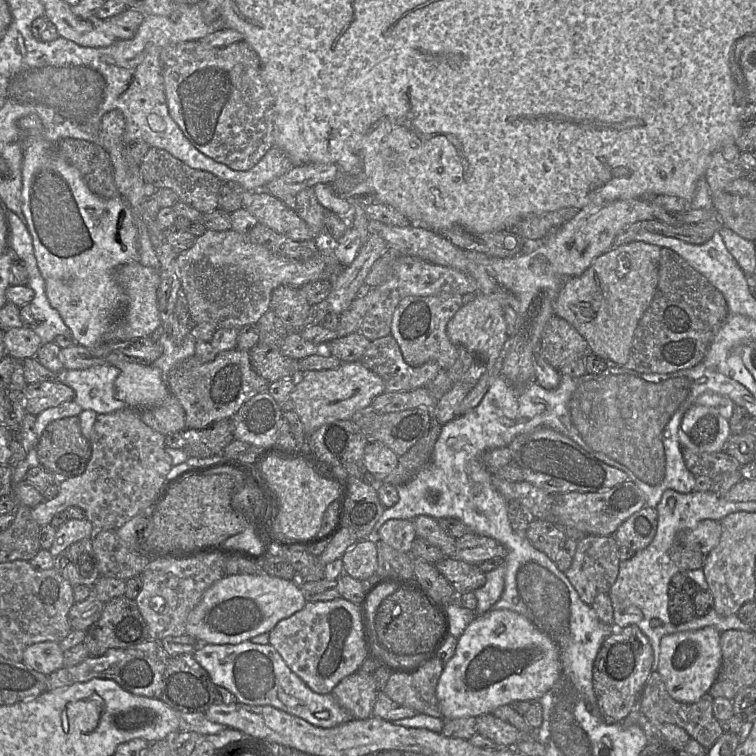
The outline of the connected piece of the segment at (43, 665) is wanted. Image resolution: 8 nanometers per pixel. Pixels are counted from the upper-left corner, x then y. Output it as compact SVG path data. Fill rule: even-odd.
M46 641L28 646L22 662L46 676L64 667L64 651L59 642Z

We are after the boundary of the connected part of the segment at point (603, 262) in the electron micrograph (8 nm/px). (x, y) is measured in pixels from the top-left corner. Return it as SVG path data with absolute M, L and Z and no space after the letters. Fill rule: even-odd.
M645 242L613 246L597 257L581 275L564 281L553 304L554 315L568 322L584 338L590 354L610 365L621 367L628 362L635 330L658 284L660 252L660 247Z

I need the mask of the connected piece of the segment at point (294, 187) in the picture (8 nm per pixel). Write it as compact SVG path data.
M310 163L293 166L287 172L274 178L264 191L283 201L289 208L295 207L296 195L305 188L318 183L331 184L338 173L332 163Z

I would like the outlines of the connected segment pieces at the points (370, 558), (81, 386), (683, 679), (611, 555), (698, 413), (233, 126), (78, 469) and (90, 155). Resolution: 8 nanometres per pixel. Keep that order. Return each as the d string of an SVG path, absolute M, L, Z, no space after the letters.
M359 540L342 557L345 574L359 581L376 575L376 544L371 540Z
M103 364L87 369L63 370L61 381L74 390L74 401L83 410L109 414L126 407L114 397L114 382L119 373L117 367Z
M714 627L680 632L662 637L657 672L669 695L677 702L692 704L709 692L722 661L719 632Z
M585 535L578 541L572 564L564 574L585 604L592 606L598 594L609 593L619 573L618 550L614 535Z
M692 405L683 415L678 439L682 449L693 453L716 453L723 450L724 444L731 435L728 420L724 419L711 407Z
M199 40L179 43L175 57L162 65L162 77L171 118L204 155L233 170L246 171L274 145L274 98L261 77L258 55L244 40L221 48L205 47Z
M79 416L50 422L38 439L36 458L55 477L81 475L91 457L91 444L82 432Z
M73 138L59 140L55 154L79 170L88 188L104 198L120 196L108 153L98 144Z

